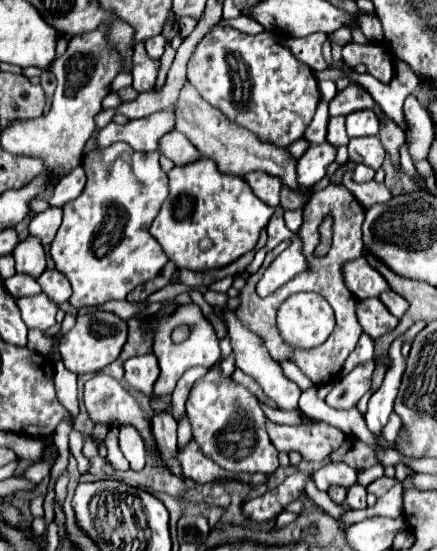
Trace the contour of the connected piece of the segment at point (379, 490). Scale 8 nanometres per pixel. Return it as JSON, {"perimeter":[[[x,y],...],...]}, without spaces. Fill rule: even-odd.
{"perimeter":[[[380,477],[380,479],[376,479],[376,481],[372,481],[368,487],[366,487],[366,491],[368,493],[374,493],[376,497],[382,497],[392,485],[396,483],[396,479],[388,479],[388,477]]]}

